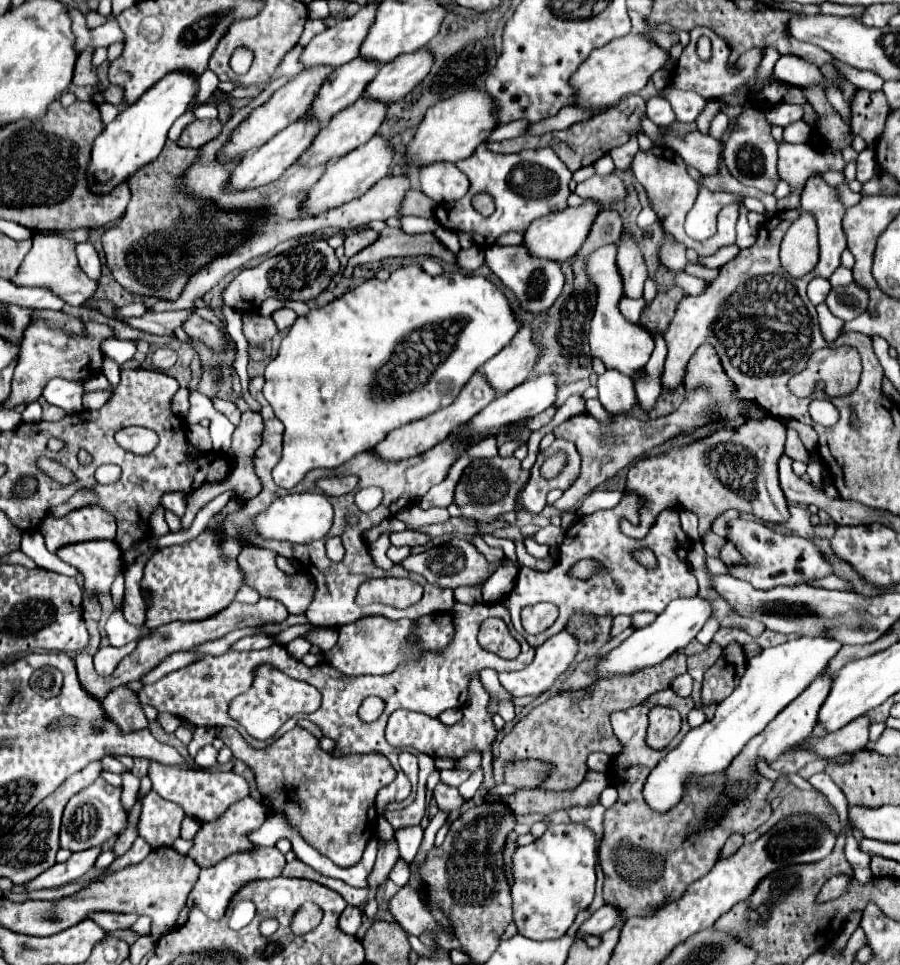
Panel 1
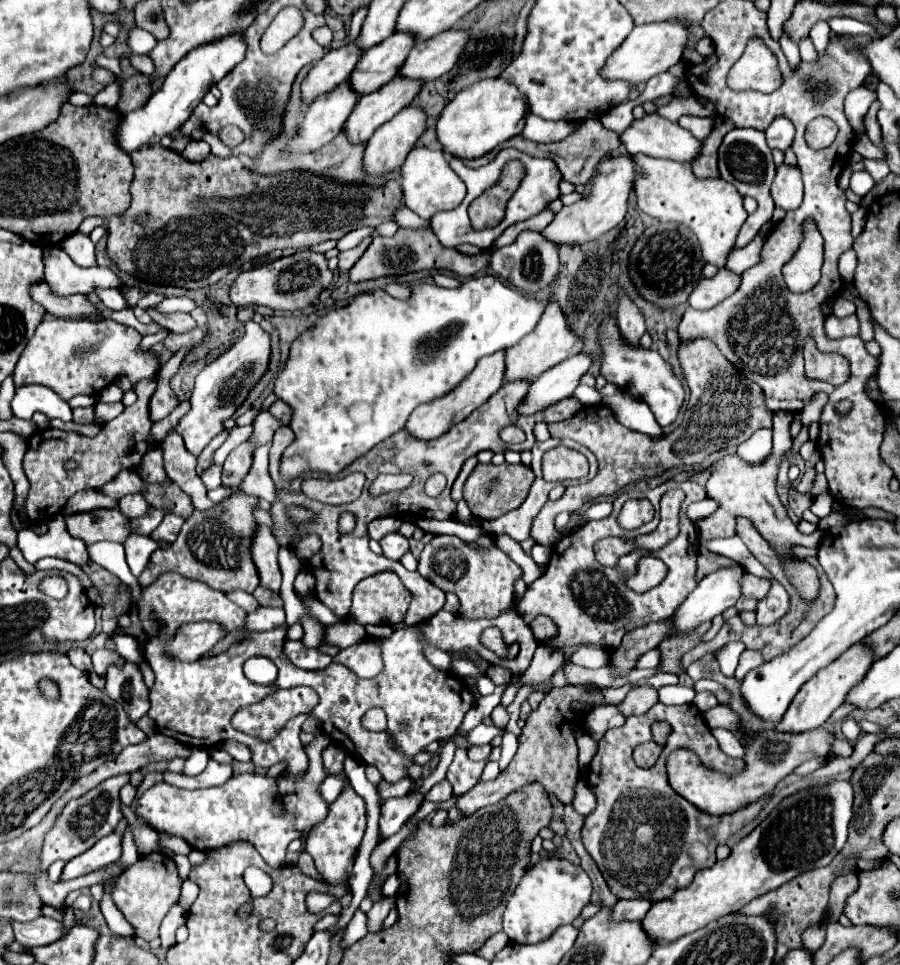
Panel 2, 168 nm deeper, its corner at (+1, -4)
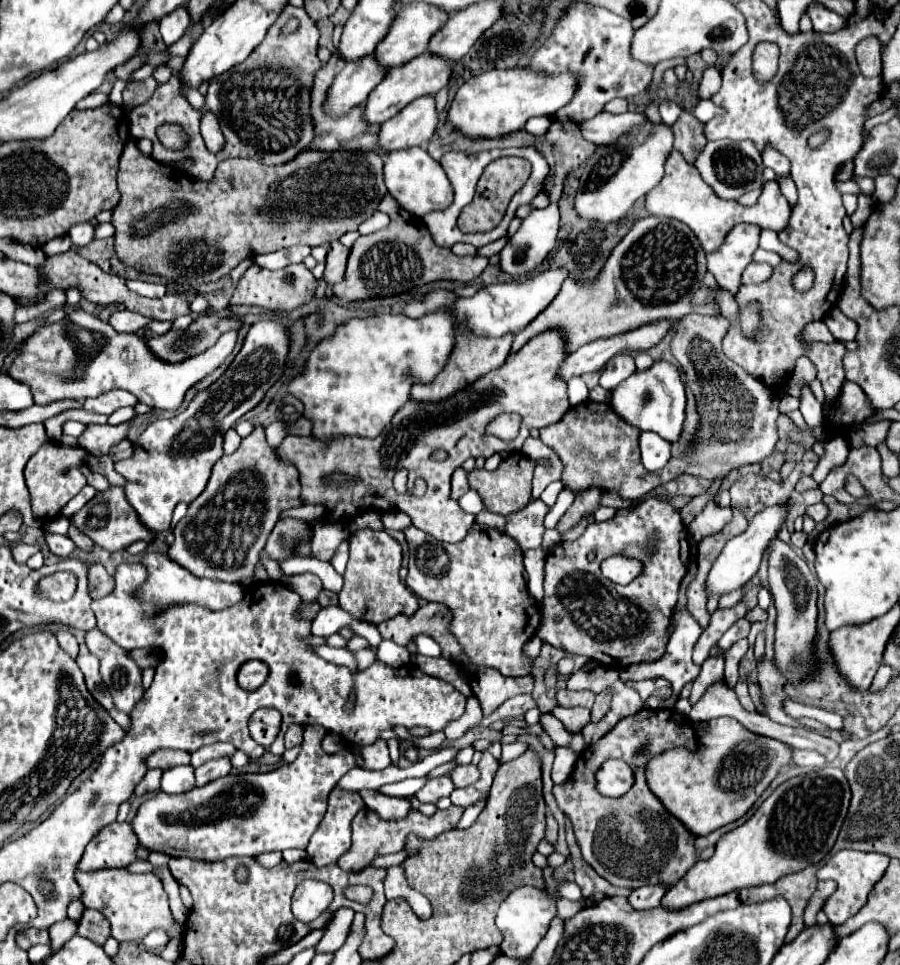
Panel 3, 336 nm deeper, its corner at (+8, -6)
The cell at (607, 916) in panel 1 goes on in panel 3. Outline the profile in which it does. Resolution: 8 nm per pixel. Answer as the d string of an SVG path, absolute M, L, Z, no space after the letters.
M643 886L629 894L629 902L631 906L635 906L635 910L653 910L655 906L659 906L663 894L663 886Z

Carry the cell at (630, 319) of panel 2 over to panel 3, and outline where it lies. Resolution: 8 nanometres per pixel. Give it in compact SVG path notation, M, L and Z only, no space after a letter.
M617 354L615 358L611 358L611 362L607 362L607 366L601 372L601 380L599 384L605 390L613 390L619 382L623 382L627 376L631 376L635 372L635 360L629 354Z

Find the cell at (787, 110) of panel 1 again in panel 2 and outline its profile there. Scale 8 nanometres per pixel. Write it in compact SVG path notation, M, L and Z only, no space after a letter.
M778 118L766 128L766 144L772 150L786 152L792 146L792 140L794 140L794 126L786 118Z

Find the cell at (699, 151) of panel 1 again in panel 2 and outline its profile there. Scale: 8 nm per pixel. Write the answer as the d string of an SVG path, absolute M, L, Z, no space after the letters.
M656 112L634 120L622 134L620 142L628 154L648 154L678 162L692 162L698 154L698 142L688 130L658 116Z

